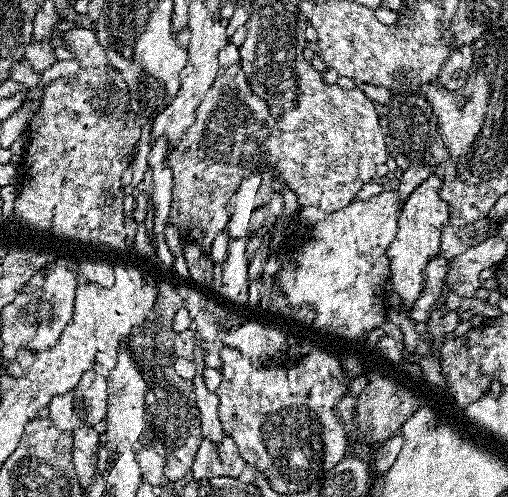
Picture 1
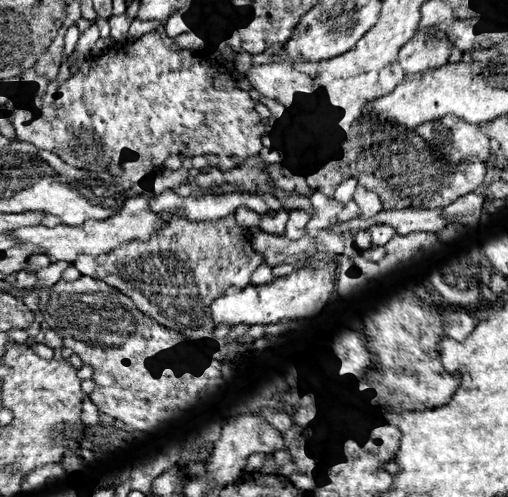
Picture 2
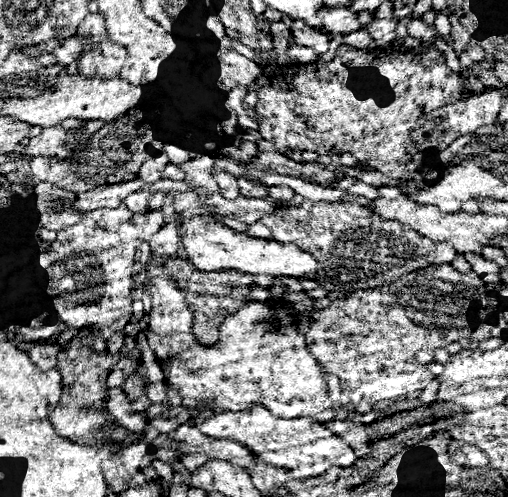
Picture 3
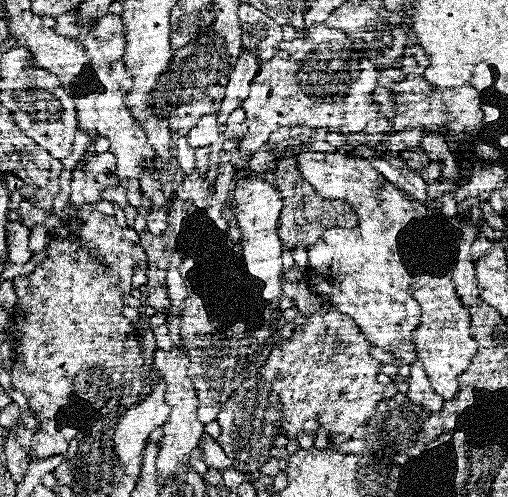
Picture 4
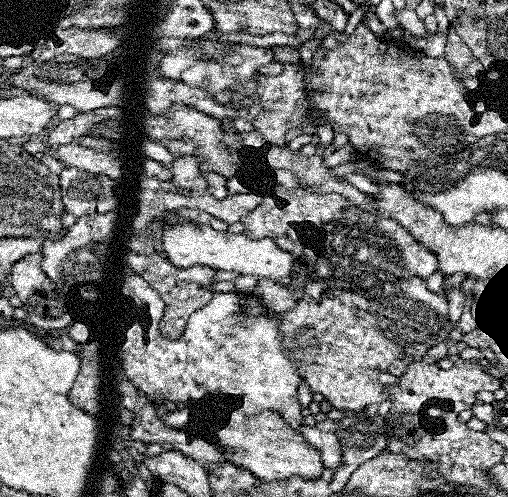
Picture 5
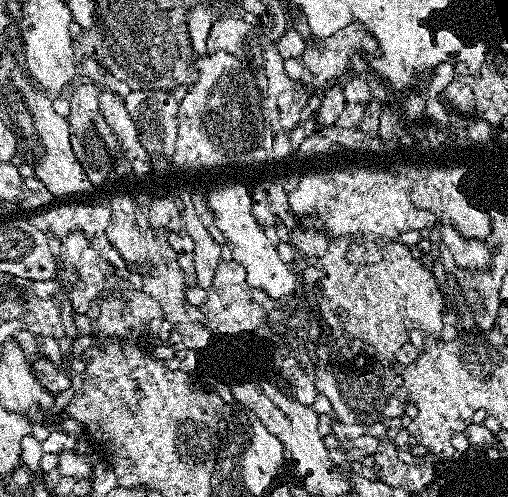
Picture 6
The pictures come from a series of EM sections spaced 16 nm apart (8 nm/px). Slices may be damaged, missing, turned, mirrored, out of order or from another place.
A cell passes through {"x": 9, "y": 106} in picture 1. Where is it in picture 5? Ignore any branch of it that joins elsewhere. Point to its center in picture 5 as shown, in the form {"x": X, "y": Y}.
{"x": 443, "y": 27}

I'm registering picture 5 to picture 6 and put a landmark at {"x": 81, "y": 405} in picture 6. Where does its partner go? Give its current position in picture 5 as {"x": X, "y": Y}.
{"x": 361, "y": 39}

